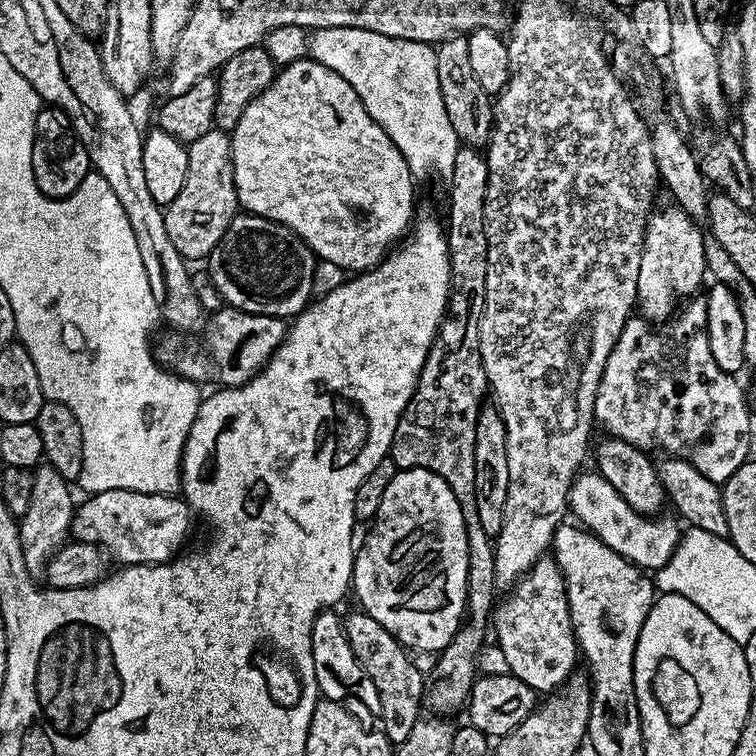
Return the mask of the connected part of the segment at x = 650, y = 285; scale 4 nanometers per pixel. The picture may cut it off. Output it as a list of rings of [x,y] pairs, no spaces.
[[[657,207],[648,217],[648,225],[644,231],[642,266],[636,287],[639,311],[648,318],[664,315],[667,317],[677,307],[676,296],[688,298],[699,293],[696,291],[699,290],[704,276],[706,280],[704,266],[706,236],[700,233],[701,225],[691,220],[680,207],[659,208]]]

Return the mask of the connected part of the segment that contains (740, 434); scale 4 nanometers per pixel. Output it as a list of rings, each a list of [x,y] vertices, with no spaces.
[[[692,298],[685,304],[688,305],[684,309],[681,307],[667,321],[669,324],[664,332],[655,332],[648,325],[651,323],[639,315],[629,316],[610,358],[606,358],[602,382],[598,382],[598,394],[594,398],[594,420],[597,425],[604,424],[608,431],[605,433],[611,439],[630,442],[645,450],[665,448],[665,453],[680,456],[690,462],[698,474],[706,474],[710,482],[723,486],[750,459],[748,451],[754,438],[752,416],[748,413],[748,400],[737,377],[714,362],[707,333],[707,299]]]

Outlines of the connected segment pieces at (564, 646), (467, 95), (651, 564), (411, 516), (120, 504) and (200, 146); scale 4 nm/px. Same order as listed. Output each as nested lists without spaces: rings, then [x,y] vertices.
[[[541,558],[505,596],[494,609],[495,643],[506,656],[511,675],[538,694],[551,694],[568,681],[578,664],[577,631],[572,627],[564,569],[557,566],[555,559]]]
[[[464,34],[449,36],[440,41],[436,48],[438,62],[438,86],[442,90],[442,106],[446,106],[446,118],[454,126],[461,145],[483,149],[492,139],[494,127],[494,100],[482,88],[469,61],[468,37]]]
[[[584,470],[577,476],[568,495],[568,506],[571,515],[583,527],[593,532],[606,546],[610,546],[610,550],[622,554],[622,558],[641,570],[655,570],[666,566],[680,544],[682,528],[675,519],[672,521],[668,516],[660,516],[664,514],[641,516],[595,470]]]
[[[401,468],[394,474],[394,478],[390,478],[390,486],[386,486],[386,490],[382,493],[380,512],[376,515],[376,519],[371,521],[370,528],[372,530],[364,542],[364,547],[361,549],[359,547],[355,551],[356,561],[352,571],[351,591],[354,596],[356,592],[358,599],[364,600],[364,604],[362,604],[363,611],[368,612],[370,618],[374,618],[374,622],[382,622],[382,626],[386,626],[386,630],[393,633],[396,641],[404,645],[405,648],[409,650],[417,648],[420,652],[432,652],[431,654],[440,653],[448,645],[450,638],[454,638],[454,634],[458,630],[461,620],[464,619],[466,611],[464,606],[466,602],[466,570],[468,569],[466,522],[462,518],[462,506],[458,506],[458,498],[454,498],[454,490],[450,490],[450,486],[446,486],[446,482],[430,470],[425,468]]]
[[[106,490],[91,493],[84,499],[88,500],[81,504],[79,501],[72,513],[71,535],[84,544],[99,546],[111,559],[113,556],[117,560],[117,565],[166,564],[185,547],[194,513],[179,495]]]
[[[213,130],[202,134],[192,144],[187,145],[188,149],[188,169],[186,170],[186,182],[182,182],[182,191],[174,202],[170,202],[163,209],[164,221],[166,222],[166,234],[170,234],[170,242],[178,246],[178,250],[185,260],[195,262],[203,261],[211,256],[214,246],[226,234],[226,226],[238,214],[240,199],[236,197],[236,183],[234,182],[234,166],[232,165],[232,138],[227,132]]]

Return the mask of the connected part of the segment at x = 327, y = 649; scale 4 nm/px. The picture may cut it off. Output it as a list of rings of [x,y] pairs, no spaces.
[[[325,610],[314,618],[314,630],[310,630],[310,650],[314,654],[314,678],[320,687],[320,695],[326,700],[343,701],[344,696],[356,696],[356,700],[372,714],[379,713],[378,689],[370,682],[370,674],[362,670],[358,658],[354,658],[354,650],[346,638],[344,621],[336,610]]]

